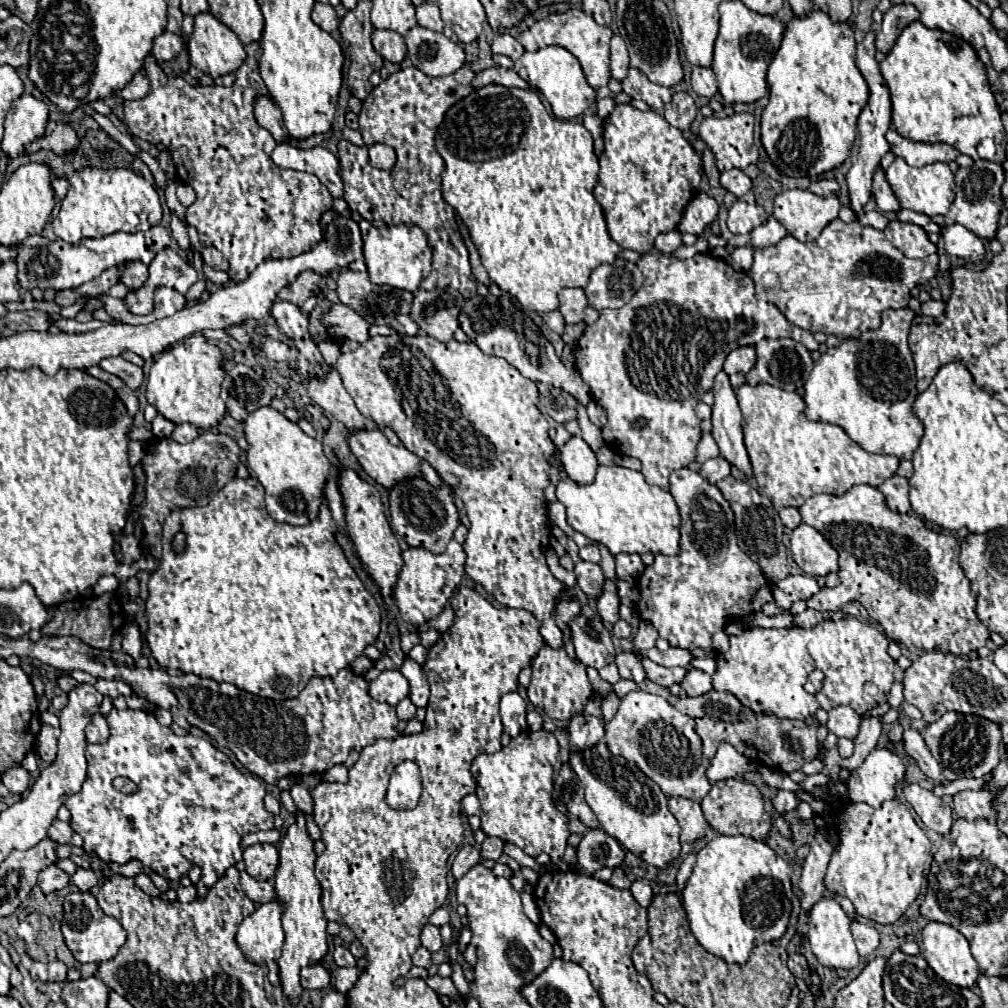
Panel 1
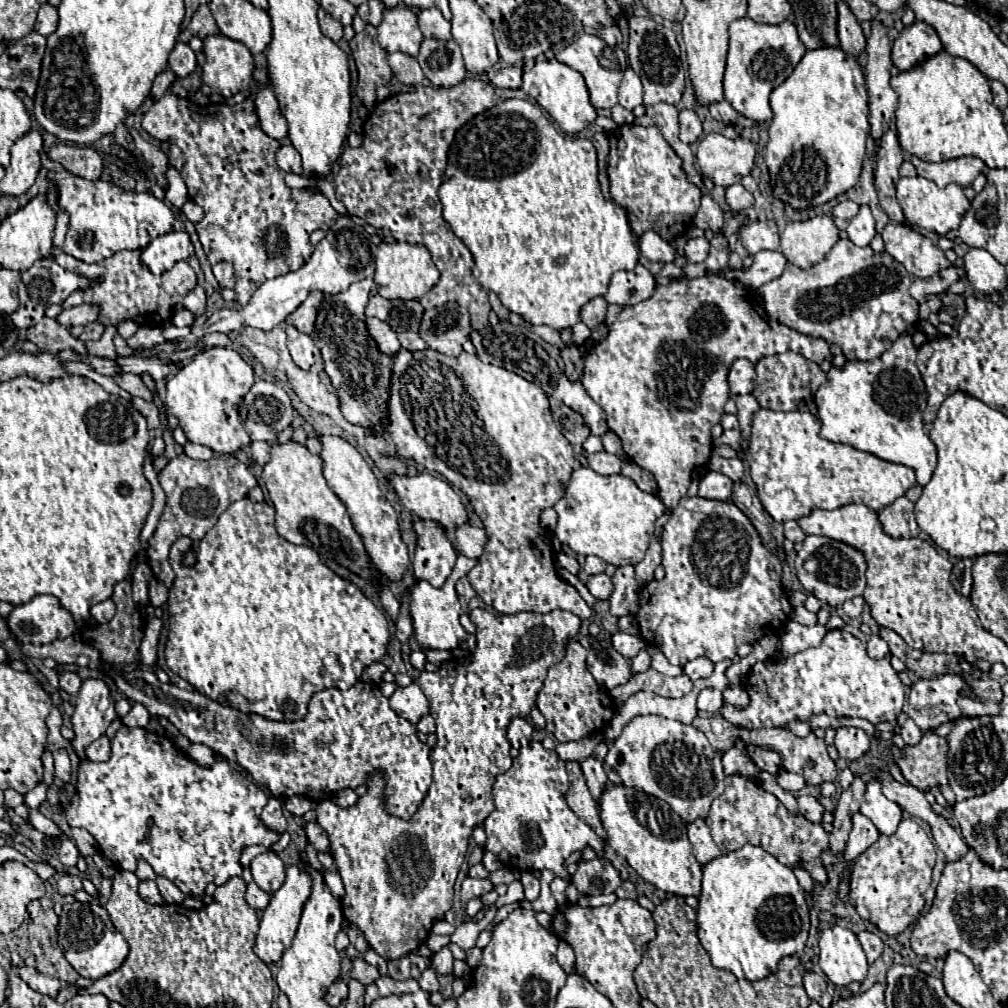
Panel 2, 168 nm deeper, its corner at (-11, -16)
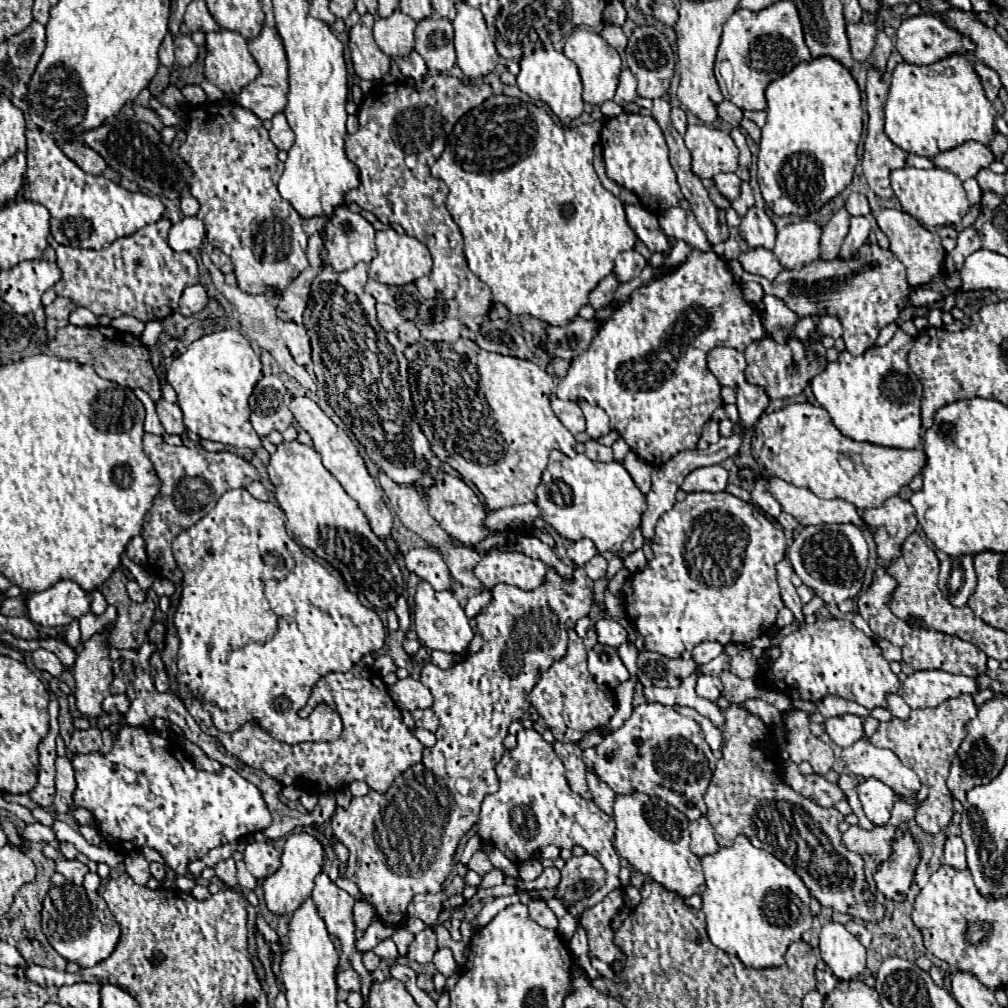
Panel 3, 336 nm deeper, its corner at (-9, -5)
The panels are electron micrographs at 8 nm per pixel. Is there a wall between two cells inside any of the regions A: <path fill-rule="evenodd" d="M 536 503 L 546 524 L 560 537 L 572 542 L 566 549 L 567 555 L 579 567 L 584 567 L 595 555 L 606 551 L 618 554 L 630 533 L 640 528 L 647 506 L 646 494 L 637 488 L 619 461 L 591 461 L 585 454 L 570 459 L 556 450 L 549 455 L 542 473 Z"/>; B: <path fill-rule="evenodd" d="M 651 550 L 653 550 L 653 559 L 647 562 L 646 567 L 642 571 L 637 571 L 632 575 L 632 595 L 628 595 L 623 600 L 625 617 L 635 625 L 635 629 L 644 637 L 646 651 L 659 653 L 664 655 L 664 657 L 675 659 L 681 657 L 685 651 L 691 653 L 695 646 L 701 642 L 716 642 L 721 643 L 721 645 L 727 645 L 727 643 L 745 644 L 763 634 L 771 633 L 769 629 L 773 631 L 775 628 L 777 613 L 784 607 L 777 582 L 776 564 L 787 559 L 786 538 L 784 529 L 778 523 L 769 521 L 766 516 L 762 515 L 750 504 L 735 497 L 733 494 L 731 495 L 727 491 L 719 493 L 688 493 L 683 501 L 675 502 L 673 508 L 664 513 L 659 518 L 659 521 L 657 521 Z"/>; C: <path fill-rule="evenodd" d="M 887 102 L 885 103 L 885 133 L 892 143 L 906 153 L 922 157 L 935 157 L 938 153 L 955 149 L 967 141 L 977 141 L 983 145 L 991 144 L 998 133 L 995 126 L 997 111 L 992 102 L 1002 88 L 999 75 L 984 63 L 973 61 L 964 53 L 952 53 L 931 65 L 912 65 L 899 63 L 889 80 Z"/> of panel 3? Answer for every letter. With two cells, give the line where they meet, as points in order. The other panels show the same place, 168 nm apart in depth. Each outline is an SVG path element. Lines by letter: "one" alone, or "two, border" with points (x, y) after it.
A: two, border (572, 542), (580, 538), (588, 538), (598, 553)
B: one
C: two, border (973, 61), (972, 68), (980, 78), (984, 94), (991, 102)

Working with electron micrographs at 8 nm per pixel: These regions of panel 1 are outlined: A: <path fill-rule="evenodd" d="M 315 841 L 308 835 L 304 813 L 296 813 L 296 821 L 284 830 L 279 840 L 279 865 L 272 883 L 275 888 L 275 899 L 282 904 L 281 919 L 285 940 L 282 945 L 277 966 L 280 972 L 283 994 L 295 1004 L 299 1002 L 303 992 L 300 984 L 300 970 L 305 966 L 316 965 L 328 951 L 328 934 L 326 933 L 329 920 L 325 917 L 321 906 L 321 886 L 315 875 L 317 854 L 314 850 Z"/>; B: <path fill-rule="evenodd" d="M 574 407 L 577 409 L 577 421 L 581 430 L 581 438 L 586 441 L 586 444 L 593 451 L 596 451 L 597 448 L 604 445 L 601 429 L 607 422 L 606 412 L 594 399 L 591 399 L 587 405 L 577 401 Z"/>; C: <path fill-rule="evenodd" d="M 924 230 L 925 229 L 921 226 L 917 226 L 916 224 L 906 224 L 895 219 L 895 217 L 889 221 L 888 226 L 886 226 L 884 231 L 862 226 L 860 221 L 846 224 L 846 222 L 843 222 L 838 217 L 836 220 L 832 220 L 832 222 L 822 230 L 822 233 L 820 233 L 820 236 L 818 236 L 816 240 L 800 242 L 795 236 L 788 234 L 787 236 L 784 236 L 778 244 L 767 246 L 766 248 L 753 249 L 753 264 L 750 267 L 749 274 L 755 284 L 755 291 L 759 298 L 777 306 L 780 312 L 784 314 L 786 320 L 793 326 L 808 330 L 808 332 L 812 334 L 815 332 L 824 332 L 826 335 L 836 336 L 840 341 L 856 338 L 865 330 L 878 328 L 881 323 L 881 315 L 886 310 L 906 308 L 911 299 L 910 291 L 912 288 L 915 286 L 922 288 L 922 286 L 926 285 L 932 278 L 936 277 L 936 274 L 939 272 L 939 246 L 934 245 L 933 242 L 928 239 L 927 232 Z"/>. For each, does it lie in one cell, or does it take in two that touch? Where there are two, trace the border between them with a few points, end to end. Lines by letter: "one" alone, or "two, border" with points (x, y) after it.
A: one
B: two, border (585, 405), (587, 416), (600, 429)
C: two, border (884, 231), (885, 237), (910, 258), (920, 258), (938, 252)

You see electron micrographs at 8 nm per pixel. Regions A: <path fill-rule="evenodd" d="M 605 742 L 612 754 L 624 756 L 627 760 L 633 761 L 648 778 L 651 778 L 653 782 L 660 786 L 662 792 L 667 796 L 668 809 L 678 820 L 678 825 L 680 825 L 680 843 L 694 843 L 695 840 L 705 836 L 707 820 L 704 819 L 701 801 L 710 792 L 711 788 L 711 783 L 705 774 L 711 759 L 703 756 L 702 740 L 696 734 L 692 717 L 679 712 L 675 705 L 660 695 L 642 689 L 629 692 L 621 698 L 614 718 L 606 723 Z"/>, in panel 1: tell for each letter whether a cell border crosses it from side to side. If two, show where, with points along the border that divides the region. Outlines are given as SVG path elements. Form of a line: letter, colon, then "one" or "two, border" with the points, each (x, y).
A: two, border (667, 797), (679, 795), (700, 801)

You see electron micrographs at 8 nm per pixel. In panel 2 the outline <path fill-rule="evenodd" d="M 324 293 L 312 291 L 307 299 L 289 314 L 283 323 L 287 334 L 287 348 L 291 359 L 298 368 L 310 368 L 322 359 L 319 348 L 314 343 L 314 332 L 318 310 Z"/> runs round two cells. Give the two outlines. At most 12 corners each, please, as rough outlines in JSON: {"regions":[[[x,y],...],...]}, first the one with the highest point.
{"regions":[[[312,291],[283,325],[313,336],[324,293]],[[284,325],[287,348],[298,368],[322,359],[312,335]]]}

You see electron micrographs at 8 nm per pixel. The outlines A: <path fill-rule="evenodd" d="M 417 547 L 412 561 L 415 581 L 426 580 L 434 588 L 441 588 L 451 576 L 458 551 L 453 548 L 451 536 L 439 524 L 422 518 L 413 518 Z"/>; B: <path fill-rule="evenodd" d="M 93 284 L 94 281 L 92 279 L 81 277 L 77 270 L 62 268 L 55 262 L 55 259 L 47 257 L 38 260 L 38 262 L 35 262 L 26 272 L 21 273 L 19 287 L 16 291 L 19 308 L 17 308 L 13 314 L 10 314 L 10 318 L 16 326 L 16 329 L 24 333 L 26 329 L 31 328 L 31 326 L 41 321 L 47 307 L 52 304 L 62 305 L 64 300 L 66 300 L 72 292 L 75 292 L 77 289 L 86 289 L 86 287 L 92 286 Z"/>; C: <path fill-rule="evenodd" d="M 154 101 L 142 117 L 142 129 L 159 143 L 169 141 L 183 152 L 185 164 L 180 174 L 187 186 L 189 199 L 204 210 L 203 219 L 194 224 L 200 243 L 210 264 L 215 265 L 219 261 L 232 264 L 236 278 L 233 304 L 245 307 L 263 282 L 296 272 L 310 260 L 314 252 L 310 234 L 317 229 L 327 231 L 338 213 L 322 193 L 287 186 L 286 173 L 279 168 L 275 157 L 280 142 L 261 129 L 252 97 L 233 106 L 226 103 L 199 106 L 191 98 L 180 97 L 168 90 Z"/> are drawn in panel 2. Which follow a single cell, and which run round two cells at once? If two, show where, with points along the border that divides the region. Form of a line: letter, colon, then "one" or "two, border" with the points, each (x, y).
A: one
B: one
C: one

